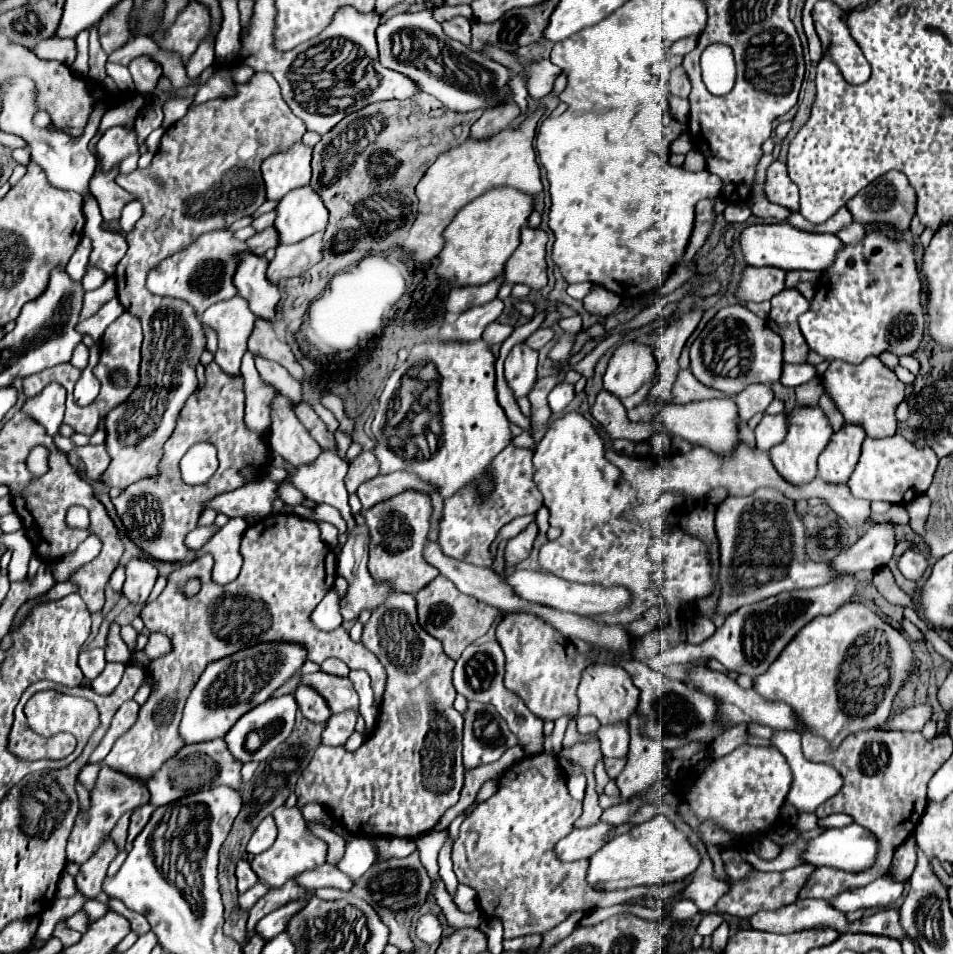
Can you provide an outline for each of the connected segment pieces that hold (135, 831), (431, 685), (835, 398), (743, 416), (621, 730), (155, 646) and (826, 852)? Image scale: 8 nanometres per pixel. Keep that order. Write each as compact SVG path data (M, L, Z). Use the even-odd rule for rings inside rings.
M151 803L143 805L143 807L137 807L133 809L133 815L131 815L131 825L129 825L129 837L127 837L125 844L125 851L130 852L132 849L133 839L143 831L143 827L147 825L151 813L155 811L155 807L151 807Z
M407 593L391 595L385 605L371 613L369 623L363 629L361 643L377 655L387 671L387 689L379 707L375 729L367 735L365 743L357 751L347 751L345 745L319 745L311 763L299 775L295 787L297 805L305 805L309 801L321 803L329 809L339 825L355 835L399 835L415 839L435 827L441 815L459 801L459 793L463 787L463 717L453 707L455 687L451 683L455 661L451 661L451 657L443 651L441 643L435 637L419 627L415 597ZM437 717L441 719L441 723L433 723Z
M879 357L865 359L863 363L857 363L857 365L843 363L843 361L831 361L821 381L823 381L825 393L831 397L831 401L841 411L847 423L861 425L869 437L895 435L895 429L897 429L895 407L905 397L905 385L897 379L893 369L883 367Z
M751 383L735 397L735 401L739 405L739 419L749 421L755 413L767 409L767 405L773 401L773 389L765 383Z
M613 723L611 727L599 727L597 737L601 741L603 757L623 757L629 747L629 725Z
M151 633L149 635L149 643L145 645L145 655L149 657L149 661L163 657L163 653L171 651L171 639L165 633Z
M853 823L853 825L841 827L841 829L827 829L819 837L811 839L807 845L807 851L803 855L803 861L817 865L817 867L827 865L827 867L835 867L841 871L849 871L849 873L861 873L875 865L879 847L881 847L879 839L869 829Z

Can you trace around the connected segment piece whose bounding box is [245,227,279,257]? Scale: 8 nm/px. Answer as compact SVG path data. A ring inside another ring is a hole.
M269 227L269 229L265 229L265 231L261 231L261 233L253 235L253 237L249 237L245 243L247 243L247 247L249 247L251 253L263 257L267 249L277 247L277 243L279 243L277 241L277 231L275 231L275 227Z

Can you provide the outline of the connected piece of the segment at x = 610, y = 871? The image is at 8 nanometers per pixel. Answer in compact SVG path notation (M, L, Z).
M657 815L647 823L635 825L627 835L619 835L617 839L609 841L589 859L587 883L591 887L601 887L603 891L617 891L629 889L639 885L665 885L683 881L691 875L699 865L699 853L691 845L691 841L681 833L665 815Z

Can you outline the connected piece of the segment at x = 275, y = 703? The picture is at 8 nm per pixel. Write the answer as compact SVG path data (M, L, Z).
M281 695L281 697L271 697L267 703L261 703L259 707L251 709L247 715L243 715L233 729L225 735L229 751L241 761L263 761L267 759L293 731L295 727L295 713L297 713L297 701L293 695Z

